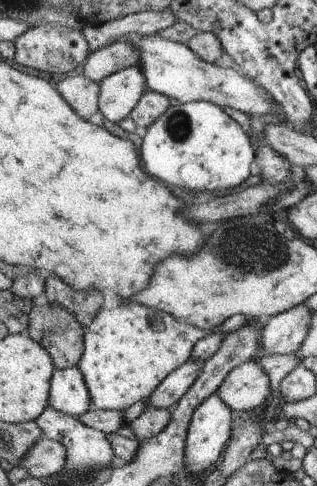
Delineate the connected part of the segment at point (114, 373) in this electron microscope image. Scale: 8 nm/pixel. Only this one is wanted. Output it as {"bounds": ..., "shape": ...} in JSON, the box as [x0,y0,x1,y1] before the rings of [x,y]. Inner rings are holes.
{"bounds":[80,302,251,411],"shape":[[[123,302],[112,310],[103,310],[92,322],[86,332],[86,347],[80,369],[84,372],[89,390],[91,391],[95,408],[106,411],[125,411],[137,402],[147,401],[150,396],[167,380],[179,367],[183,367],[191,358],[196,343],[206,336],[215,333],[234,332],[247,324],[251,316],[235,314],[227,318],[218,327],[210,331],[201,330],[189,322],[182,322],[175,315],[151,308],[139,302]]]}

